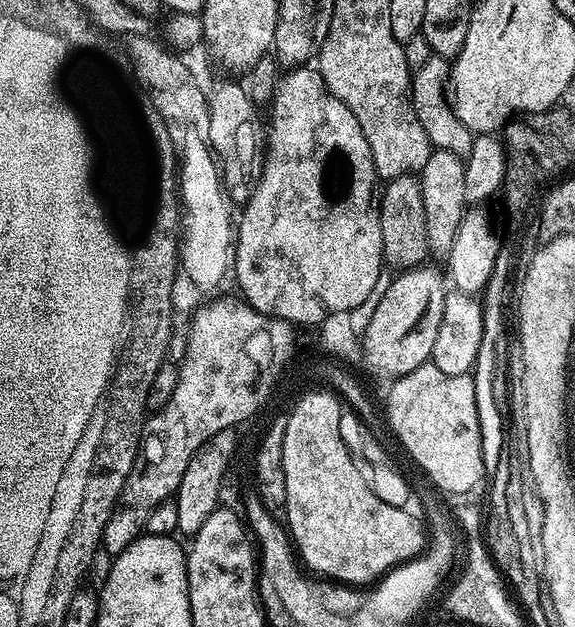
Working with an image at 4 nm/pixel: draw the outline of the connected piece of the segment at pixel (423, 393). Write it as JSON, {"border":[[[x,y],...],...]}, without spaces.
{"border":[[[428,361],[413,369],[413,373],[399,376],[390,386],[391,392],[387,395],[387,419],[399,438],[398,446],[419,459],[443,487],[447,490],[454,488],[455,497],[461,496],[464,488],[472,485],[479,487],[483,483],[485,472],[481,461],[481,429],[477,417],[474,378],[470,374],[441,373],[441,369],[437,369],[434,363]]]}

